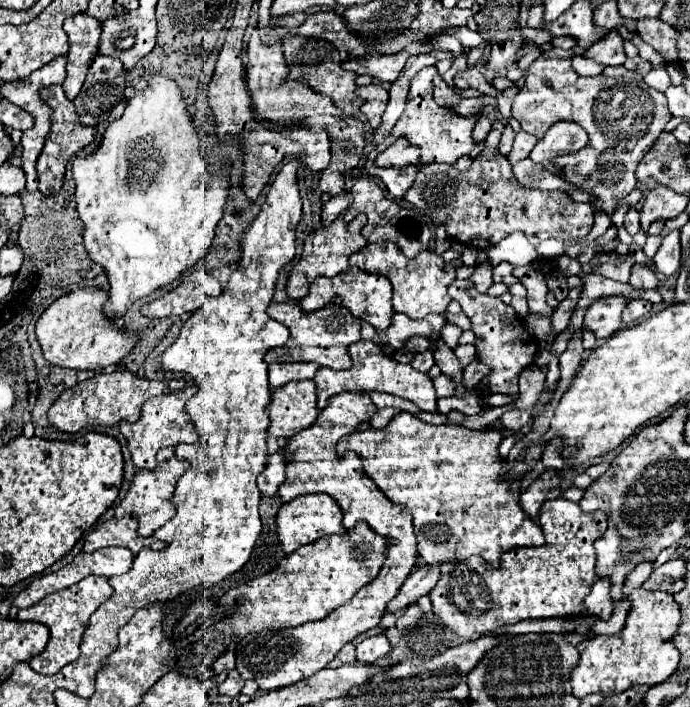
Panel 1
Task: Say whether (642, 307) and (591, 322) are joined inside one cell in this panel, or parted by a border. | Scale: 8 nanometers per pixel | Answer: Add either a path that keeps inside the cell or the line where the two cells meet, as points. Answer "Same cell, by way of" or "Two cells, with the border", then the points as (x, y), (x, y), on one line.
Two cells, with the border (624, 327), (624, 323), (622, 320), (622, 312), (624, 312), (624, 308), (627, 306), (628, 300)

